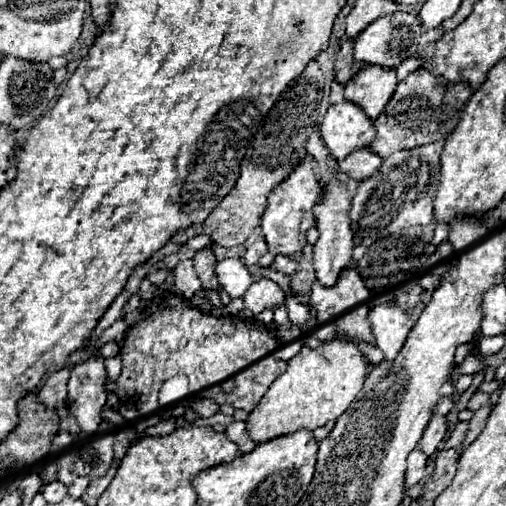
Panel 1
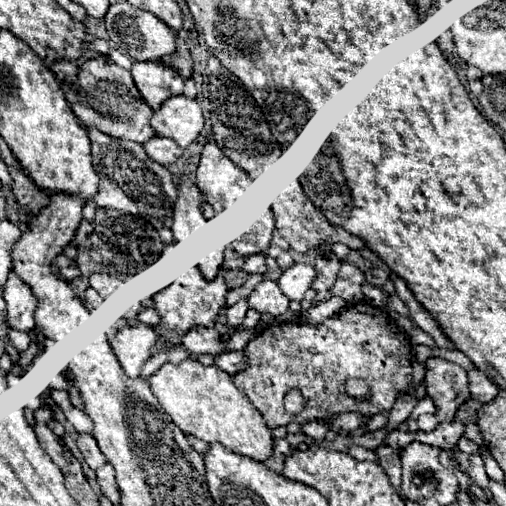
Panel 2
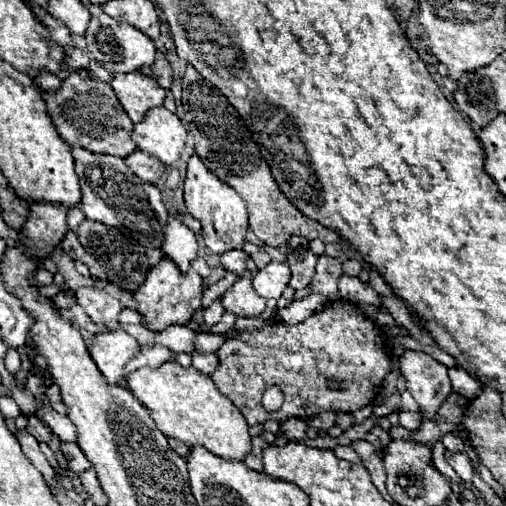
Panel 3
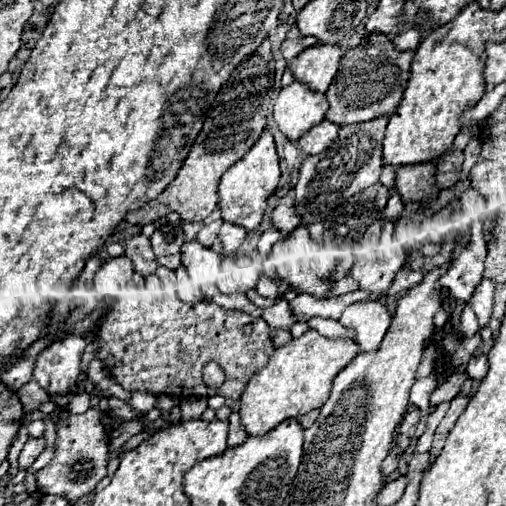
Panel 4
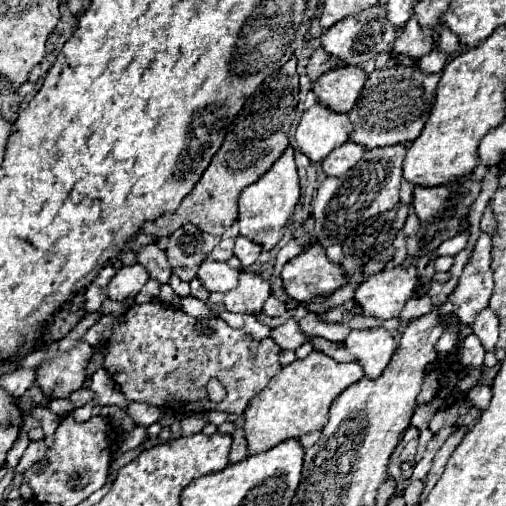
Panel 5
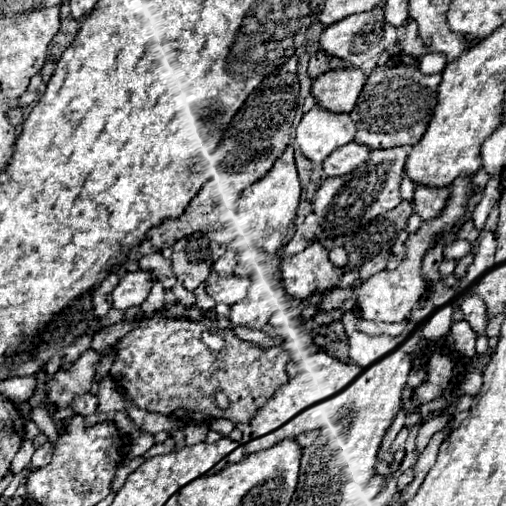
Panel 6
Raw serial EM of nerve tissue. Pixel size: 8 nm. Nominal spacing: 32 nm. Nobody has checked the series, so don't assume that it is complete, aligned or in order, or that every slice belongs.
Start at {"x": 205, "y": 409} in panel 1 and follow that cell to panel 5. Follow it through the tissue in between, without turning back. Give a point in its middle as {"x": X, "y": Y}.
{"x": 193, "y": 423}

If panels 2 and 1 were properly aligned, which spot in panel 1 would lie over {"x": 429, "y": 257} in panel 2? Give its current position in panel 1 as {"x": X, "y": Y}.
{"x": 106, "y": 249}

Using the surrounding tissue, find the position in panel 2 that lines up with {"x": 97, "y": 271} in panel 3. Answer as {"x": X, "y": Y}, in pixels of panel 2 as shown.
{"x": 111, "y": 255}

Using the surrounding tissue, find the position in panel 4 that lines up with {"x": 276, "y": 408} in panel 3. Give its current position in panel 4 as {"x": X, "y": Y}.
{"x": 211, "y": 386}

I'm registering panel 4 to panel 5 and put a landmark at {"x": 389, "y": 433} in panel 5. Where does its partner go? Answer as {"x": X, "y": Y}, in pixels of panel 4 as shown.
{"x": 387, "y": 409}

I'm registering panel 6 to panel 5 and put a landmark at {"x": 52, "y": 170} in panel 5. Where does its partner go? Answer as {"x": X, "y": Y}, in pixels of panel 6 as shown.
{"x": 57, "y": 179}

